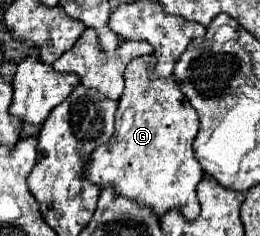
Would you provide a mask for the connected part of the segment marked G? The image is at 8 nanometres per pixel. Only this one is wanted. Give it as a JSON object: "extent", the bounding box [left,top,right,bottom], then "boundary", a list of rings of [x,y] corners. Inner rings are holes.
{"extent":[84,54,204,220],"boundary":[[[152,54],[134,58],[126,66],[126,88],[116,110],[116,132],[106,144],[92,152],[90,162],[86,162],[84,178],[96,182],[100,188],[114,184],[120,196],[150,206],[156,216],[178,208],[182,216],[194,220],[200,210],[196,186],[204,176],[192,154],[198,114],[180,92],[176,76],[154,80],[150,78],[150,66],[156,66],[156,56]]]}

